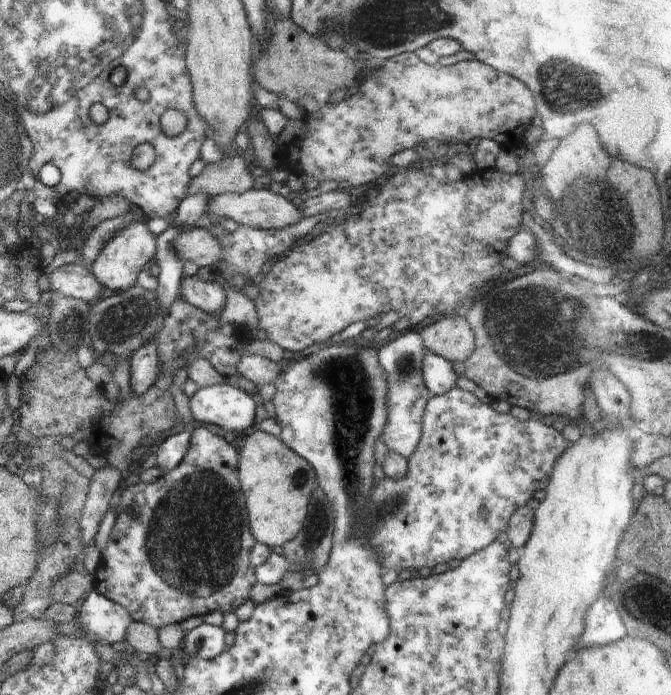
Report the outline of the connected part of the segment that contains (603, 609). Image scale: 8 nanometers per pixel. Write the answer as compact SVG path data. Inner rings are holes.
M608 598L596 600L584 614L584 630L580 634L581 648L598 648L626 636L624 622Z

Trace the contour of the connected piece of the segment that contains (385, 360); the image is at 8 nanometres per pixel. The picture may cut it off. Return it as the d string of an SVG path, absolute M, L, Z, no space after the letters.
M411 330L398 336L396 340L389 340L388 344L378 352L378 362L384 370L386 378L386 406L388 406L388 424L380 436L381 441L389 450L394 450L409 458L418 446L422 438L422 417L426 402L430 400L431 394L424 384L422 376L422 360L424 360L425 346L421 334Z

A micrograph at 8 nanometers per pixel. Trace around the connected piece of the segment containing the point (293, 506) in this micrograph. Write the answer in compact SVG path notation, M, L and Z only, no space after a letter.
M259 429L245 437L244 447L239 450L238 476L245 496L249 525L255 542L279 551L283 544L292 540L304 528L310 496L317 484L315 470L307 460L286 446L279 437Z

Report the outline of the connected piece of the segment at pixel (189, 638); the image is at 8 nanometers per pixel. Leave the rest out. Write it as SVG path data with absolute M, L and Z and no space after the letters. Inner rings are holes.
M204 623L186 632L182 648L190 656L214 660L216 656L220 656L225 651L224 640L224 628Z

